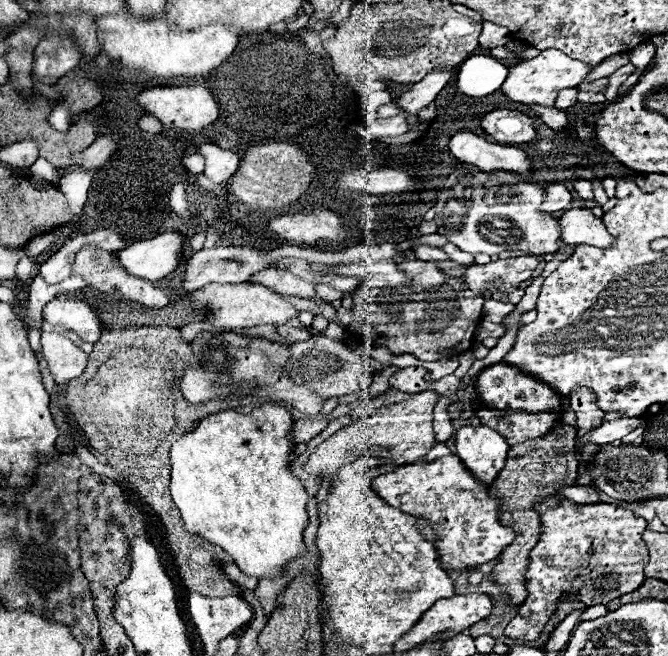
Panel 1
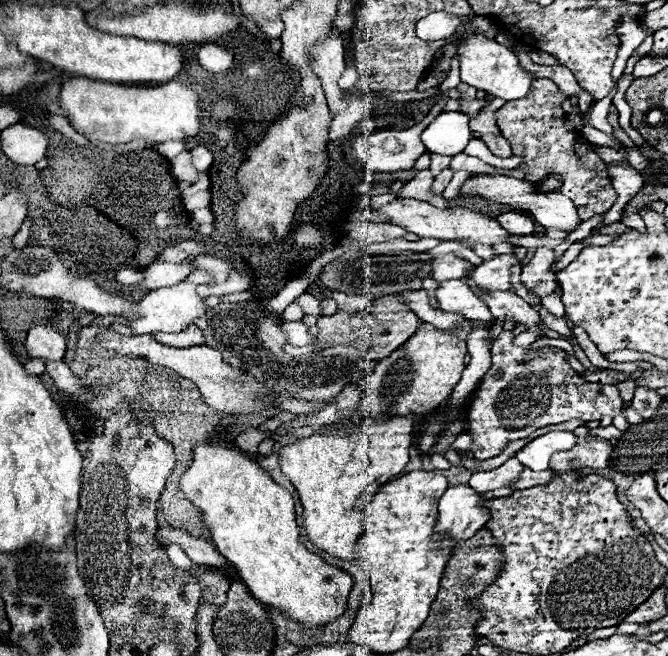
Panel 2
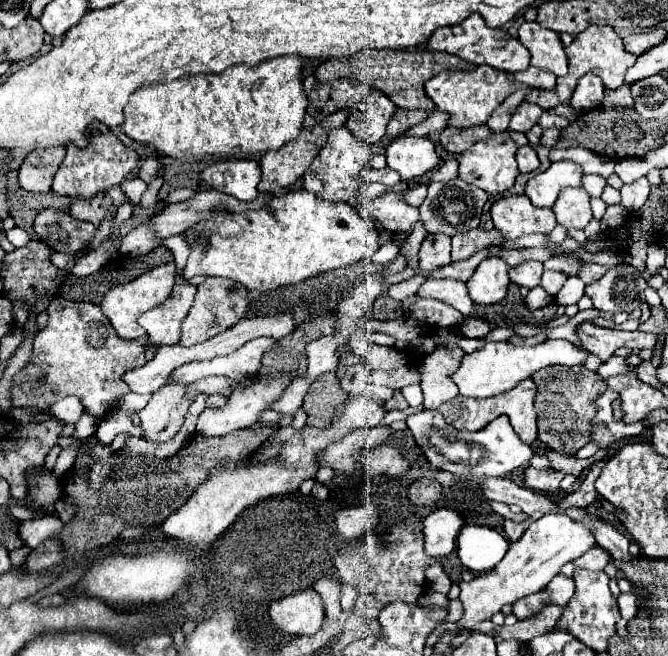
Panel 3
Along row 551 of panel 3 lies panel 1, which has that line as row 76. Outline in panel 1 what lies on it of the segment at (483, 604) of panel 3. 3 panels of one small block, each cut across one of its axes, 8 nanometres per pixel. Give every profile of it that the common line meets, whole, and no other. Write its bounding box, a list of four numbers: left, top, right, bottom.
[502,48,592,106]

